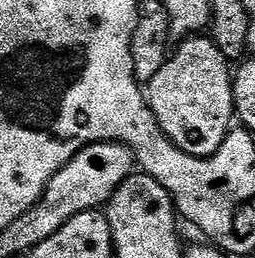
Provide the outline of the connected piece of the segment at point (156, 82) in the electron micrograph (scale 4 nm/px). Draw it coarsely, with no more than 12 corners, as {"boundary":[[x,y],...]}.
{"boundary":[[209,35],[150,80],[160,130],[214,156],[236,120],[231,61]]}

